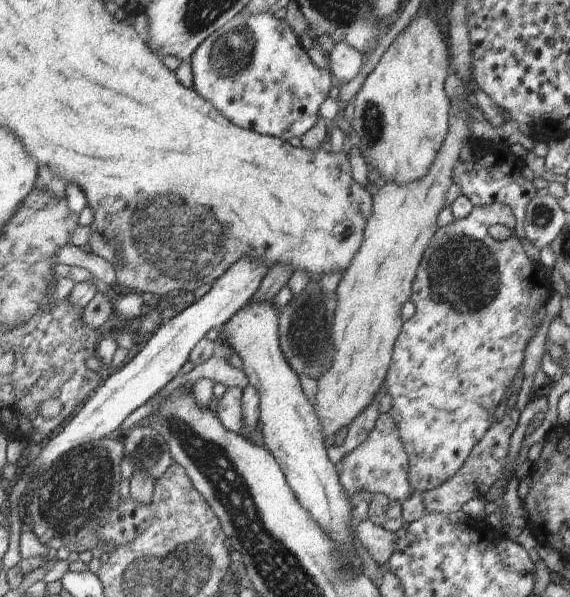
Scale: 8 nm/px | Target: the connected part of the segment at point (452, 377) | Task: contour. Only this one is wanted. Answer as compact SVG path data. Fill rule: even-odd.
M495 203L495 204L490 204L490 205L483 205L483 206L475 206L475 208L474 208L474 209L473 209L473 210L472 210L472 211L471 211L471 212L470 212L470 213L469 213L469 214L468 214L468 215L467 215L467 216L466 216L466 217L463 217L463 218L460 218L460 219L457 219L457 220L456 220L456 221L454 221L454 222L452 222L452 223L451 223L451 224L450 224L450 225L447 225L447 226L442 226L442 227L441 227L441 228L440 228L440 227L439 227L439 228L438 228L438 229L437 229L437 230L436 230L436 233L434 233L434 235L433 235L433 236L432 236L432 239L431 239L431 240L430 240L430 245L428 245L428 249L426 249L426 251L425 251L425 254L424 254L424 255L423 255L423 256L422 256L422 261L420 261L420 265L419 265L419 266L418 266L418 269L417 269L417 274L416 274L416 277L415 277L415 280L414 280L414 283L413 283L413 284L412 284L412 285L411 285L411 294L410 294L410 297L409 297L409 300L410 300L410 301L412 301L412 303L414 303L414 305L415 305L415 313L414 313L414 315L413 315L413 316L412 316L412 317L411 317L411 318L410 318L410 319L408 319L408 320L407 320L407 321L405 321L405 322L403 322L403 324L402 324L402 327L401 327L401 330L400 330L400 335L398 335L398 337L397 337L397 338L396 338L396 341L395 341L395 347L394 347L394 351L393 351L393 352L392 352L392 361L391 361L391 362L390 362L390 365L389 365L389 368L388 368L388 371L387 371L387 374L386 374L386 377L385 377L385 380L386 380L386 393L388 393L388 394L390 394L390 395L391 395L391 396L392 396L392 408L391 408L391 409L390 409L390 410L389 410L389 414L390 414L390 415L391 415L391 416L392 416L392 419L393 419L393 420L394 420L394 421L395 421L395 424L396 424L396 425L397 425L397 426L398 426L398 431L399 431L399 434L400 434L400 439L401 439L401 440L402 440L402 443L403 443L403 446L404 446L404 449L405 449L405 450L406 450L406 453L407 453L407 456L408 456L408 457L409 457L409 470L408 470L408 475L407 475L407 476L408 476L408 479L409 479L409 482L410 482L410 485L411 485L411 486L412 486L412 487L413 487L413 488L414 488L414 489L415 489L415 490L418 490L418 491L421 491L421 492L425 492L425 491L428 491L428 490L431 490L431 489L434 489L434 488L435 488L435 487L438 487L438 486L439 486L439 485L442 485L442 484L443 484L443 483L444 483L444 482L445 482L445 481L448 481L448 480L449 480L449 479L450 479L450 478L451 478L451 477L452 477L452 476L453 476L453 475L456 475L456 472L457 472L457 471L458 471L458 470L459 470L459 469L460 469L460 467L462 467L462 464L463 464L463 463L464 463L464 462L465 462L465 461L466 461L466 460L467 460L467 459L468 459L468 456L469 456L469 455L470 455L470 452L471 452L471 451L472 451L472 449L474 449L474 446L475 446L475 445L476 445L476 444L477 444L477 443L478 443L478 441L480 441L480 439L482 439L482 436L483 436L483 435L484 435L484 434L485 434L485 433L486 433L486 431L488 431L488 428L489 428L489 427L490 427L490 426L491 426L491 425L492 425L492 424L493 424L493 423L494 423L494 422L495 422L495 420L496 420L496 418L495 418L495 416L494 416L494 412L495 412L495 411L496 411L496 408L497 408L497 407L498 407L498 404L499 404L499 403L500 403L500 400L501 400L501 399L502 399L502 396L503 396L503 395L504 395L504 392L505 392L505 389L506 389L506 387L507 387L507 386L508 386L508 385L510 385L510 383L512 383L512 381L513 381L513 377L514 377L514 375L516 375L516 373L517 373L517 371L518 371L518 369L519 369L519 368L520 368L520 367L521 367L521 365L522 365L522 361L523 361L523 359L524 359L524 349L525 349L525 347L526 347L526 344L527 344L527 342L528 342L528 341L529 341L529 339L530 339L530 338L532 338L532 337L533 337L533 336L534 336L534 335L535 335L535 334L536 334L536 332L537 332L537 331L538 331L538 327L539 327L539 325L540 325L540 323L539 323L539 324L538 324L538 325L537 325L537 327L534 327L534 323L533 323L533 321L532 321L532 319L534 319L534 311L536 311L536 310L538 310L538 309L539 309L539 308L540 308L540 307L541 307L541 306L545 306L545 305L546 305L546 302L547 302L547 301L548 301L548 299L549 299L549 298L550 298L550 297L551 297L551 296L552 296L552 293L550 293L550 291L552 291L552 281L551 281L551 280L550 280L550 279L548 279L548 275L546 275L546 273L547 273L547 272L546 272L546 267L545 267L545 266L544 266L544 265L542 265L542 264L541 264L541 263L538 263L538 264L533 264L533 263L532 263L532 261L530 261L530 259L528 259L528 256L527 256L527 255L526 255L526 254L525 254L525 251L524 251L524 248L523 248L523 247L522 247L522 244L521 244L521 241L520 241L520 240L519 240L519 239L518 239L518 238L517 238L517 237L516 237L516 236L510 236L510 237L509 237L509 238L508 238L508 239L506 239L506 240L503 240L503 241L498 241L498 240L496 240L496 239L494 239L494 238L492 238L492 237L491 237L491 236L490 236L490 235L489 235L489 234L488 234L488 229L490 229L490 227L492 227L492 225L496 225L496 223L498 223L498 225L505 225L505 226L508 226L508 227L514 227L514 226L515 226L515 225L516 225L516 224L517 224L517 223L516 223L516 220L515 220L515 215L514 215L514 212L513 212L513 211L512 211L512 209L510 209L510 207L508 207L508 206L505 206L505 205L502 205L502 204L499 204L499 203Z

